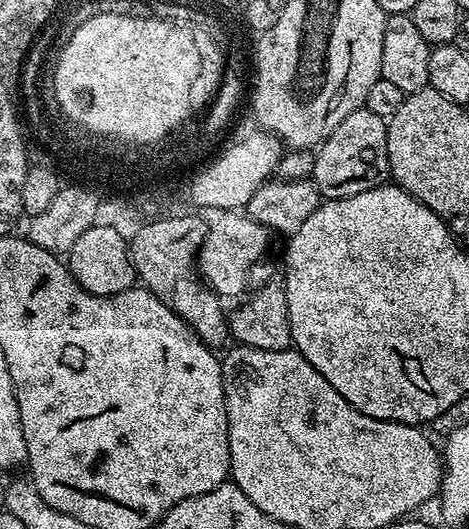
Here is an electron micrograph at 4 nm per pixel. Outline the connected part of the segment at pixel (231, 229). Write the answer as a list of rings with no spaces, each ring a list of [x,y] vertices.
[[[222,211],[215,217],[218,218],[211,223],[210,230],[205,230],[202,246],[198,248],[196,268],[219,297],[229,299],[247,292],[250,266],[263,260],[268,230],[242,211]]]

